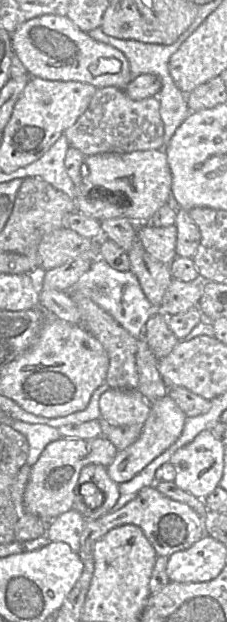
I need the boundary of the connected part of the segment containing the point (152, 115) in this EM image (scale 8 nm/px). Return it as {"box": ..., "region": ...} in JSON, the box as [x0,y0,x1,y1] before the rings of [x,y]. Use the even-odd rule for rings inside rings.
{"box":[63,86,165,157],"region":[[[113,86],[97,88],[88,108],[63,135],[69,146],[80,150],[85,157],[99,153],[165,150],[164,125],[157,95],[132,100],[124,90]]]}

